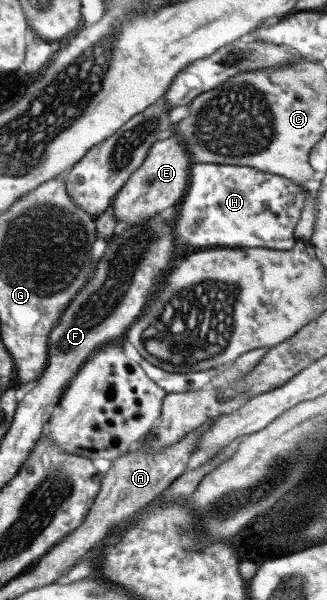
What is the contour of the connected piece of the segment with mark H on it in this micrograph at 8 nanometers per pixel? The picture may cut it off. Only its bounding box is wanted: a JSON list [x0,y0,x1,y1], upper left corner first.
[175,163,307,251]

